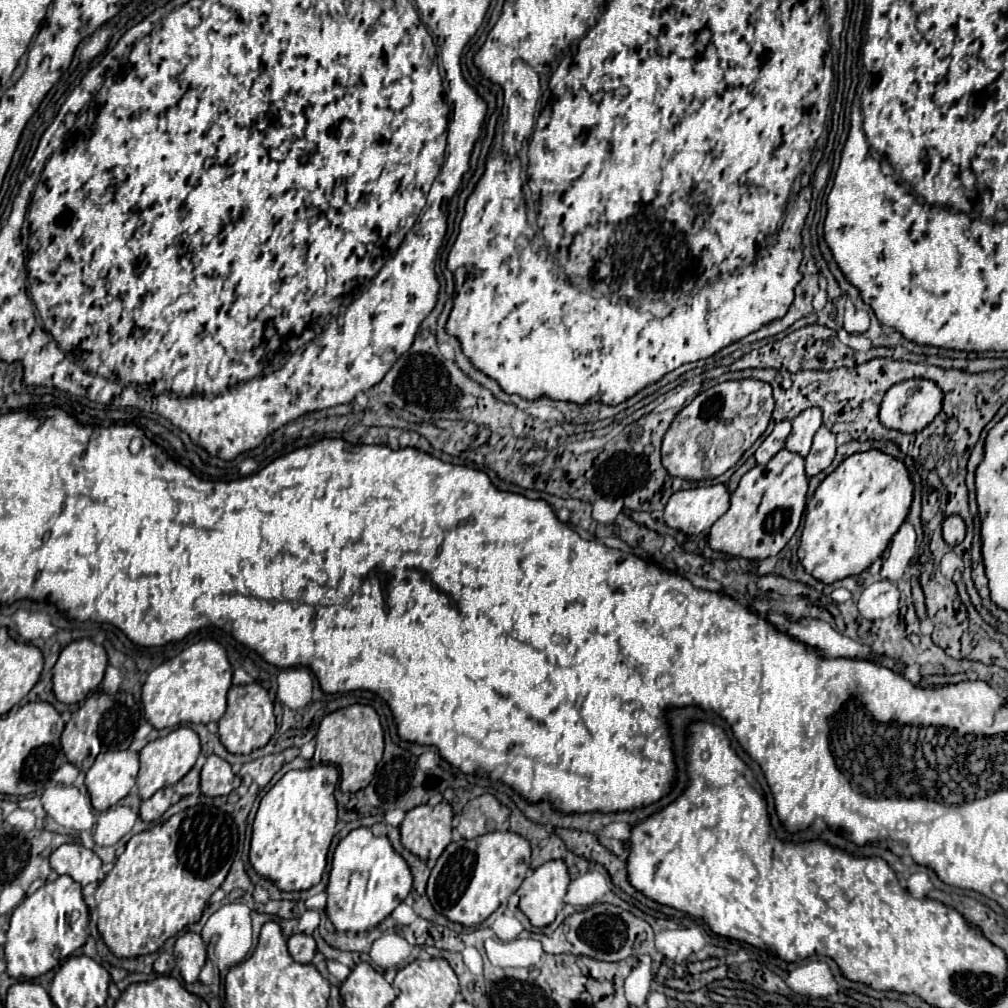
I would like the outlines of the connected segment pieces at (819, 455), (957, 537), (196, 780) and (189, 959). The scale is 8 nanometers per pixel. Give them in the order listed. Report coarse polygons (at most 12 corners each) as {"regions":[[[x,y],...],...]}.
{"regions":[[[822,426],[806,458],[806,476],[828,468],[836,454],[836,434]],[[960,516],[944,518],[942,536],[948,546],[956,546],[966,536]],[[192,768],[176,786],[178,796],[198,792],[200,772]],[[184,932],[174,944],[186,984],[198,980],[206,962],[200,934]]]}

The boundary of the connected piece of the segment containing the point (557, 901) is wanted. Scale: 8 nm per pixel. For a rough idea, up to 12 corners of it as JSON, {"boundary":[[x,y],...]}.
{"boundary":[[562,860],[536,868],[518,888],[532,926],[548,926],[564,906]]}

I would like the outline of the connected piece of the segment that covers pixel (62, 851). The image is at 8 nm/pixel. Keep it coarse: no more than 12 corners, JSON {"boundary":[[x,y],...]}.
{"boundary":[[82,844],[52,852],[50,868],[82,886],[100,882],[102,860]]}

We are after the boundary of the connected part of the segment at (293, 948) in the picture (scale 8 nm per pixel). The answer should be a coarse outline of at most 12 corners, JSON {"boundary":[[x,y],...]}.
{"boundary":[[294,934],[288,952],[296,962],[310,962],[316,952],[312,936]]}

